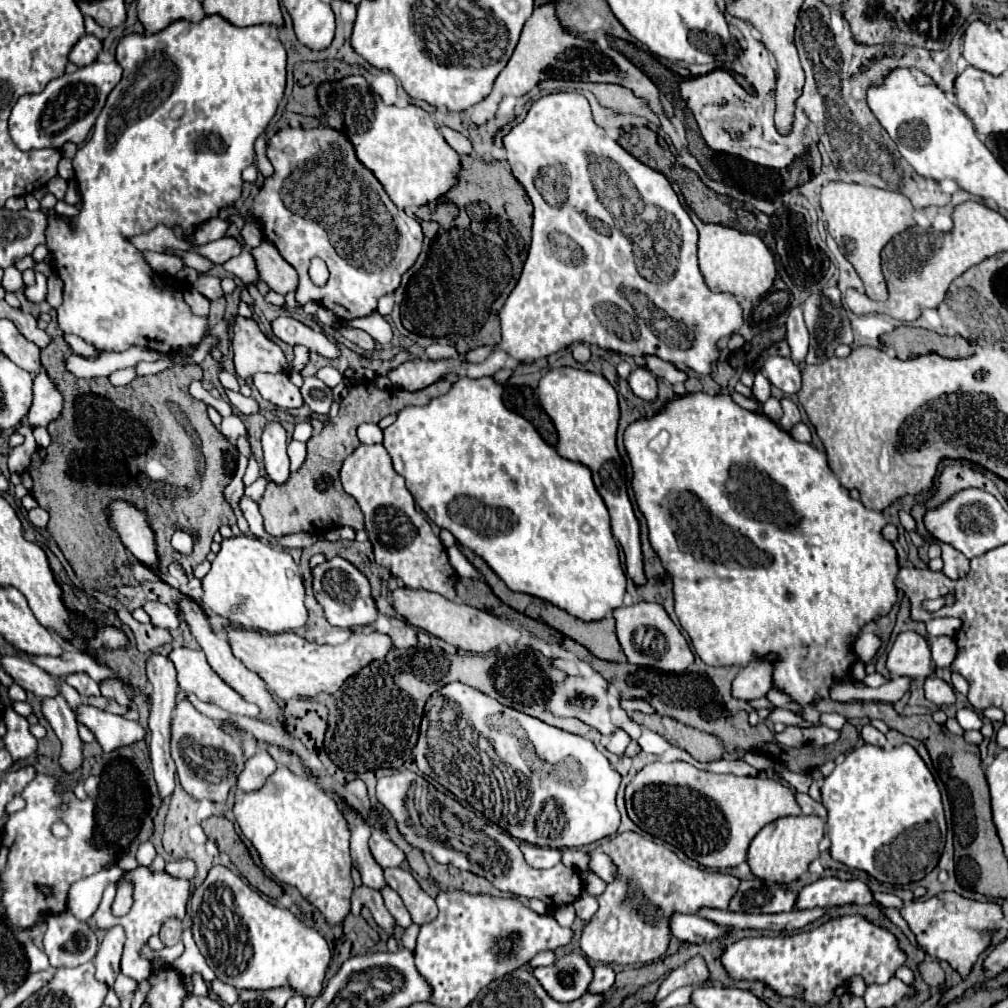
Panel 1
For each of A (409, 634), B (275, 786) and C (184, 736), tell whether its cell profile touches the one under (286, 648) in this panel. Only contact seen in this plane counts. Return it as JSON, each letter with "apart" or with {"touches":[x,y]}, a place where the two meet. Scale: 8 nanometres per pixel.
{"A":{"touches":[391,640]},"B":"apart","C":"apart"}

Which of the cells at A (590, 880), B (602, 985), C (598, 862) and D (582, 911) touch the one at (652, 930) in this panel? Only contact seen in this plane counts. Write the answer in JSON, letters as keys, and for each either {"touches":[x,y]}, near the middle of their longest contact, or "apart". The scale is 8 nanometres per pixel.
{"A":{"touches":[603,890]},"B":{"touches":[605,964]},"C":{"touches":[610,860]},"D":{"touches":[596,910]}}

